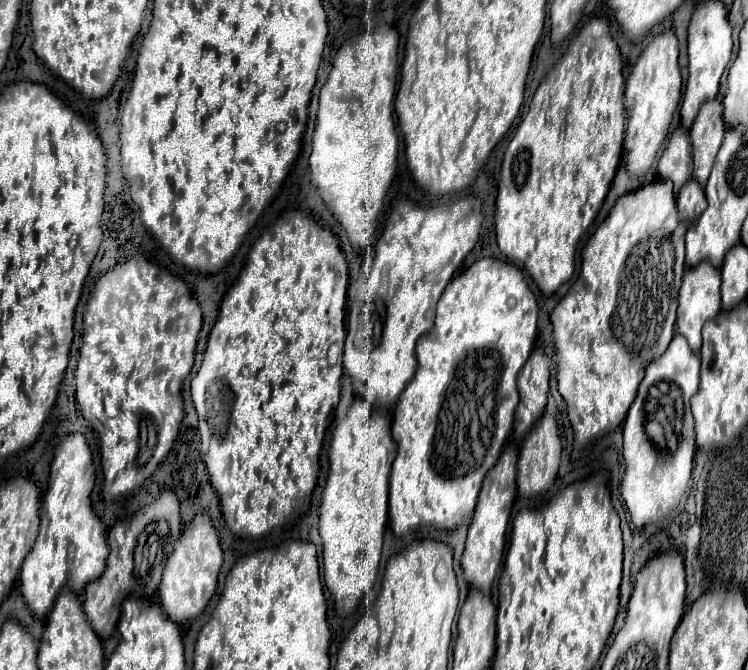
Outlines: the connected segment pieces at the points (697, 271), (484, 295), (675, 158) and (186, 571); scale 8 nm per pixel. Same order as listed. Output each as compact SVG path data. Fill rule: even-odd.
M703 261L697 267L691 267L683 275L683 285L679 291L679 309L677 309L677 331L689 341L691 349L699 353L701 349L701 329L709 319L715 319L721 309L721 275L719 269Z
M479 259L477 263L473 263L467 271L463 271L461 275L457 275L447 287L445 293L441 295L441 301L437 305L437 315L435 315L435 325L429 333L425 333L419 341L417 341L417 373L415 377L409 381L409 385L405 387L405 391L399 397L399 403L395 407L393 413L393 439L397 443L397 457L393 461L393 471L391 471L391 491L389 491L389 523L395 535L405 535L407 531L419 527L419 525L429 525L429 527L437 527L437 529L457 529L463 519L471 517L475 511L475 503L477 503L477 495L481 491L481 483L487 475L487 471L497 463L501 449L507 441L507 435L511 431L513 425L513 413L519 401L519 393L517 393L517 373L521 371L521 367L525 365L525 361L529 359L533 345L535 345L535 337L537 337L537 317L539 317L539 305L537 299L533 295L533 291L529 289L523 273L519 267L515 267L513 263L507 261L499 261L499 259Z
M681 127L675 129L675 133L669 137L667 147L659 159L659 177L663 181L671 181L675 187L675 193L691 179L693 173L693 159L691 159L691 145L689 145L689 133Z
M197 513L193 523L183 531L181 539L175 545L175 551L171 553L165 573L159 585L159 597L165 615L173 623L185 623L191 619L197 619L211 597L217 591L217 575L223 563L223 553L219 547L219 537L217 531L213 529L209 517L205 513Z

